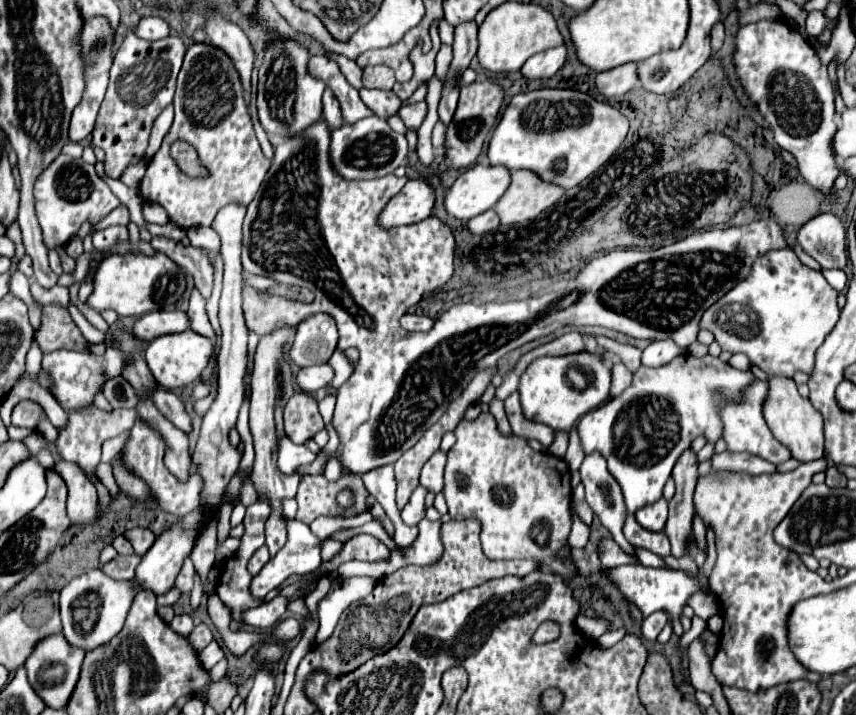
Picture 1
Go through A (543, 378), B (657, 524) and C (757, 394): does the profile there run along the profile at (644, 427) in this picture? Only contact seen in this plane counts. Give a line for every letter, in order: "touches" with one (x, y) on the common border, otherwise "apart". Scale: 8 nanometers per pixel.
A: touches (590, 410)
B: touches (647, 505)
C: touches (721, 417)

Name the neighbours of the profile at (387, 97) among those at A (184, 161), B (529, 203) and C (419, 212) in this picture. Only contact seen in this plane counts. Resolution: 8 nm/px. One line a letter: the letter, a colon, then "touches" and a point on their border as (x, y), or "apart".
A: apart
B: apart
C: apart

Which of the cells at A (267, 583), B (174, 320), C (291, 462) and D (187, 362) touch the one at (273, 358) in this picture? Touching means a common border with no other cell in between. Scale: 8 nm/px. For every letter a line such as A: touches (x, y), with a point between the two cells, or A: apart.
A: touches (284, 542)
B: apart
C: touches (277, 441)
D: apart

